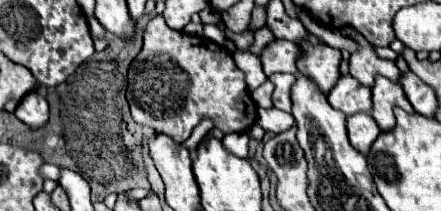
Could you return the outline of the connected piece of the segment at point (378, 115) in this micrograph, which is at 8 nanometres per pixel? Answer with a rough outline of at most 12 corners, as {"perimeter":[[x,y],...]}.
{"perimeter":[[383,75],[373,83],[371,115],[381,131],[395,125],[393,109],[413,111],[401,85]]}

